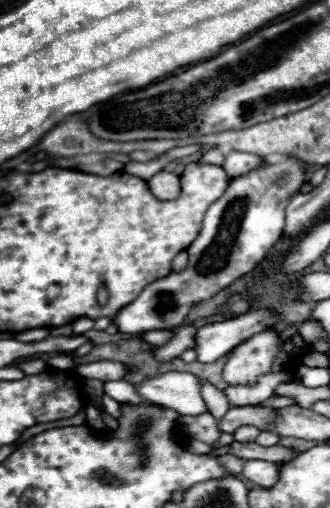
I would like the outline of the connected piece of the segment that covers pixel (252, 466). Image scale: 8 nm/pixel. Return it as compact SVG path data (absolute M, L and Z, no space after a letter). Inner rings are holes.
M245 461L241 473L245 479L253 481L255 485L269 489L277 483L279 467L275 463L269 463L269 461Z

